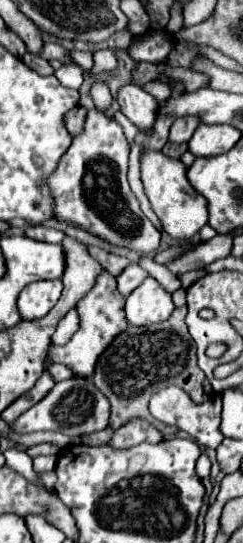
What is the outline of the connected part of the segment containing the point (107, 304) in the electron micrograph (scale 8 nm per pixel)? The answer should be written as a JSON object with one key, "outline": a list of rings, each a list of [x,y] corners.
{"outline":[[[102,270],[96,278],[96,284],[92,288],[92,292],[88,292],[78,304],[76,310],[80,314],[80,328],[78,332],[72,336],[72,340],[66,346],[56,346],[50,344],[48,348],[48,356],[46,356],[46,364],[64,364],[68,366],[74,376],[80,378],[90,378],[94,374],[98,356],[112,344],[112,340],[124,332],[128,328],[126,316],[124,316],[124,296],[118,292],[116,288],[116,278]]]}

